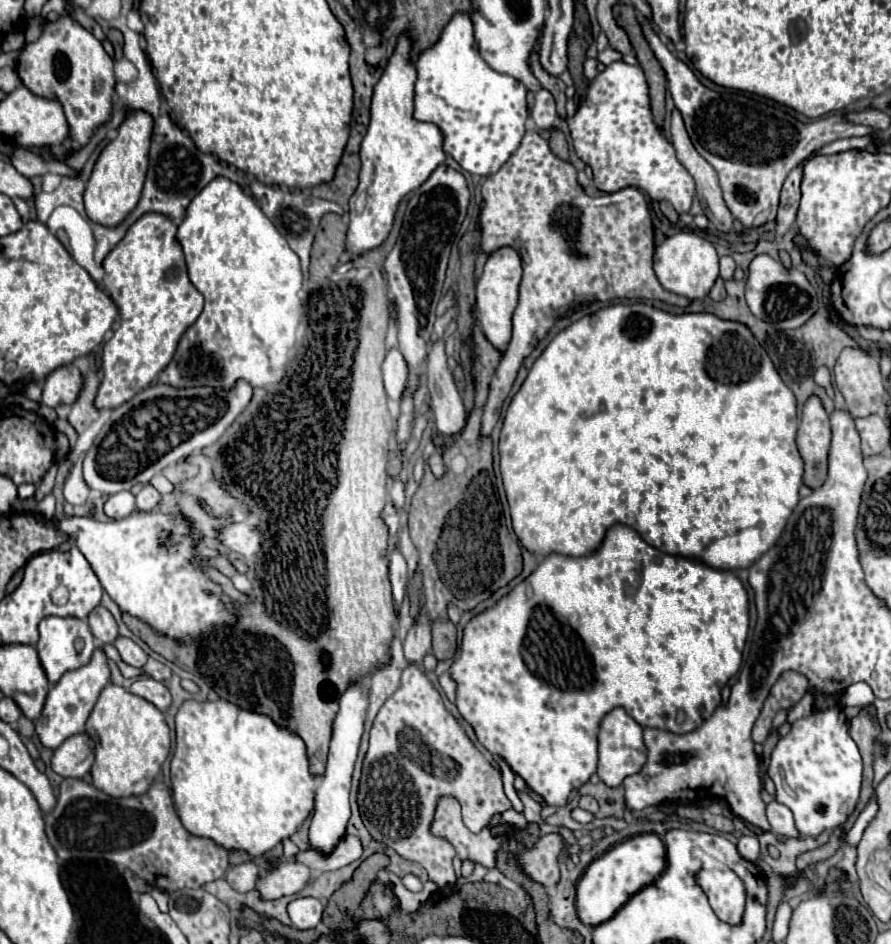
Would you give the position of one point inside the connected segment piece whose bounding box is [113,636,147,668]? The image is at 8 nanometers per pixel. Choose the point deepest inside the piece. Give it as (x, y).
(132, 653)

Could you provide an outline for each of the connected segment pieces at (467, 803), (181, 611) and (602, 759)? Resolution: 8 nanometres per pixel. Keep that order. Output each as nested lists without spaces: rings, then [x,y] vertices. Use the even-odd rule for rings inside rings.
[[[407,666],[403,670],[399,690],[381,706],[371,726],[369,750],[363,760],[357,804],[361,820],[369,830],[369,834],[377,842],[383,842],[385,846],[393,848],[405,860],[419,862],[429,872],[429,880],[435,882],[439,888],[453,886],[457,882],[451,866],[451,860],[455,858],[453,846],[443,838],[431,836],[429,832],[431,818],[435,814],[435,806],[441,796],[455,796],[459,800],[463,808],[463,822],[471,832],[483,830],[485,826],[489,826],[495,814],[501,814],[511,808],[511,802],[503,792],[499,770],[493,768],[483,758],[483,754],[467,738],[465,730],[459,726],[459,722],[445,710],[443,700],[439,692],[433,688],[427,674],[423,674],[423,670],[419,670],[417,666]]]
[[[133,512],[131,516],[123,520],[115,520],[115,522],[99,522],[87,516],[67,516],[65,518],[65,514],[61,514],[55,520],[55,528],[75,538],[73,544],[87,558],[103,590],[117,602],[117,606],[123,612],[129,612],[131,616],[147,622],[161,634],[171,636],[181,642],[191,642],[209,628],[231,626],[237,622],[237,616],[231,610],[231,598],[225,596],[217,584],[213,584],[201,570],[197,570],[191,564],[193,542],[191,542],[187,522],[173,520],[171,516],[153,514],[153,512]]]
[[[613,708],[599,726],[599,768],[597,774],[607,786],[621,786],[623,778],[627,774],[635,774],[639,766],[647,760],[645,756],[645,744],[643,744],[643,728],[623,710]],[[605,720],[605,722],[603,722]]]

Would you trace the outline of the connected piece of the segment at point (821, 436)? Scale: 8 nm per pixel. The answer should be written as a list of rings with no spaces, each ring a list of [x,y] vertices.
[[[811,396],[801,414],[801,426],[797,430],[797,448],[805,462],[803,482],[811,490],[823,486],[827,478],[827,454],[831,444],[829,414],[817,396]]]

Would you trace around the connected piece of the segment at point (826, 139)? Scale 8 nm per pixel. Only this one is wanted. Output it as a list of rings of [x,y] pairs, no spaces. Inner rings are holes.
[[[639,18],[639,24],[649,48],[665,72],[669,92],[675,100],[675,106],[683,114],[695,150],[717,170],[723,200],[733,218],[737,218],[743,226],[755,228],[763,222],[775,220],[783,180],[815,150],[837,138],[873,134],[869,126],[849,124],[841,114],[825,116],[815,122],[799,122],[795,112],[785,106],[773,106],[777,104],[773,100],[739,90],[713,92],[697,80],[685,62],[667,50],[651,20]]]

